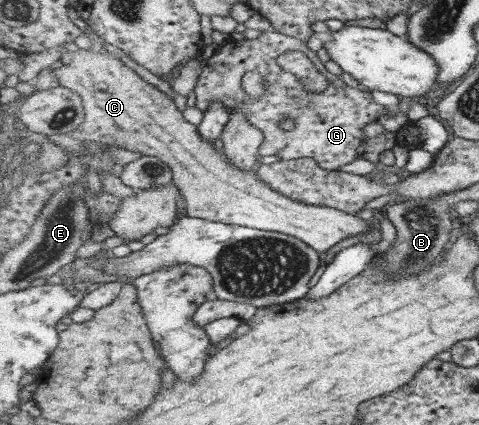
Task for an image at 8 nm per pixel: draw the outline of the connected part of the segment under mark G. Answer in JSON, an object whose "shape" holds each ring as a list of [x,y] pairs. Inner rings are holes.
{"shape":[[[280,31],[263,32],[253,39],[244,38],[240,41],[229,39],[224,45],[219,46],[217,52],[204,62],[204,69],[195,95],[195,106],[203,113],[208,112],[214,104],[225,106],[231,115],[234,111],[243,112],[246,120],[265,133],[265,143],[259,152],[261,157],[276,155],[281,160],[316,158],[318,164],[330,171],[340,171],[344,165],[359,158],[358,147],[368,139],[364,133],[364,127],[368,123],[378,123],[378,121],[383,123],[386,119],[393,117],[393,113],[384,105],[377,103],[367,90],[361,87],[350,87],[342,81],[340,76],[336,77],[326,71],[324,63],[320,61],[316,51],[312,51],[308,47],[306,41],[284,35]],[[287,51],[301,51],[311,61],[315,70],[326,77],[328,85],[321,93],[309,93],[308,89],[304,87],[302,79],[298,79],[298,75],[294,75],[294,71],[286,71],[286,67],[282,67],[282,55],[286,55]],[[248,72],[261,72],[261,75],[268,80],[268,91],[263,97],[253,99],[243,87],[243,79]],[[284,120],[294,120],[295,129],[288,131],[283,129],[280,123]]]}

